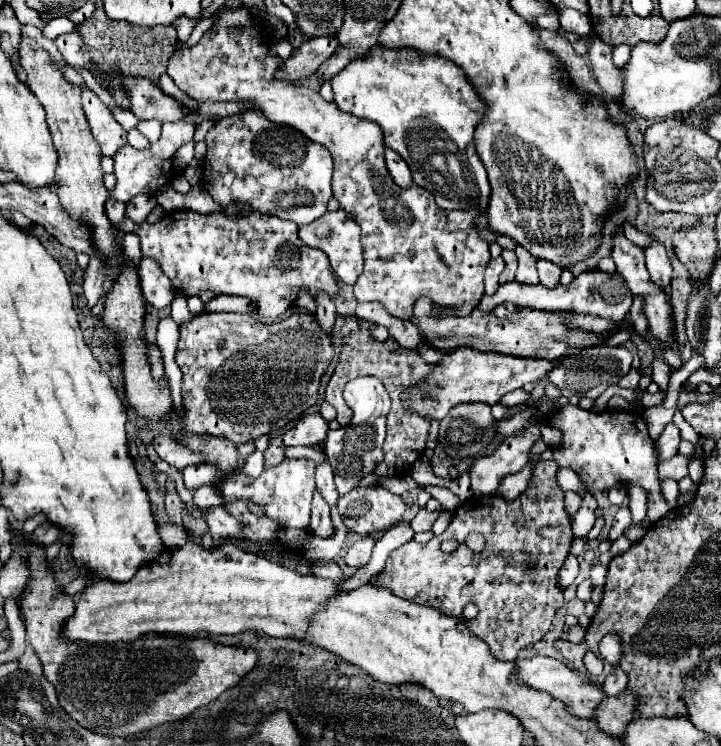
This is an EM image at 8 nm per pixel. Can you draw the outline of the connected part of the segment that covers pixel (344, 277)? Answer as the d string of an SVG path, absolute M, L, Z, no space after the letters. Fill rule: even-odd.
M342 208L336 210L336 212L326 212L318 220L298 228L298 236L304 244L326 252L330 266L332 266L334 274L338 276L338 280L342 280L344 284L350 284L350 286L356 284L358 276L362 274L362 266L364 266L362 246L360 246L360 228L358 228L356 222L350 222L346 218L346 212L342 212Z

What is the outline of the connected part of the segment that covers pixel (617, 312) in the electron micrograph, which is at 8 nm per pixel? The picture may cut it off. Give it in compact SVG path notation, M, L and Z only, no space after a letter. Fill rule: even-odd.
M582 272L580 276L576 276L572 280L572 284L568 286L554 286L554 288L546 288L544 284L518 284L518 282L508 282L508 284L500 284L498 290L490 296L484 294L478 308L482 308L482 312L494 312L494 308L498 304L504 302L512 302L516 306L528 306L528 308L542 308L548 312L554 310L578 310L578 312L590 312L590 314L598 314L598 316L606 316L612 320L624 320L624 316L628 314L630 306L632 306L632 294L626 288L622 276L608 274L608 272Z

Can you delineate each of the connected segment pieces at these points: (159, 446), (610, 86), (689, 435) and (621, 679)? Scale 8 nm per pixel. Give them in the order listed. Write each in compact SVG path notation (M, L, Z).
M168 434L156 436L156 438L152 440L152 446L154 446L156 454L158 454L164 462L168 462L170 466L174 466L174 468L178 468L178 470L186 468L188 464L202 464L202 460L204 460L202 454L194 454L194 452L186 450L182 444L178 444L178 440L174 440L174 438L168 436Z
M562 32L562 36L570 44L576 44L578 40L588 38L590 68L592 68L602 92L608 94L610 98L618 100L618 96L622 94L622 76L618 76L620 68L616 68L612 64L612 48L608 44L602 44L602 40L598 40L598 36L594 36L594 32L586 34L586 36L580 36L580 34L574 34L574 32Z
M676 410L674 414L674 424L679 427L681 431L682 440L689 441L693 444L697 444L699 441L699 436L695 430L684 420L684 416L680 414L680 410Z
M616 670L614 674L610 674L610 676L606 678L606 682L602 684L602 688L604 688L604 692L608 692L608 696L610 696L610 694L620 694L620 692L626 688L626 684L628 684L626 674L624 674L622 670Z

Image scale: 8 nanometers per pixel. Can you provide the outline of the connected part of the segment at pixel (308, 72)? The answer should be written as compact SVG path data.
M320 36L304 42L302 46L292 50L292 56L284 60L276 72L278 80L286 82L298 82L302 78L308 78L316 74L320 64L334 54L338 48L338 40L334 36Z

